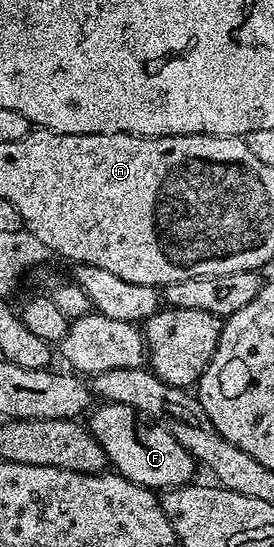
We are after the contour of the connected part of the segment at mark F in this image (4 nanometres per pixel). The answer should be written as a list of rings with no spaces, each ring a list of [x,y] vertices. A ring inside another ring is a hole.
[[[103,401],[98,405],[89,411],[88,429],[100,448],[104,448],[109,465],[122,477],[155,492],[185,486],[193,479],[190,477],[196,471],[195,460],[176,440],[176,436],[172,436],[172,432],[149,418],[143,418],[128,404]]]

